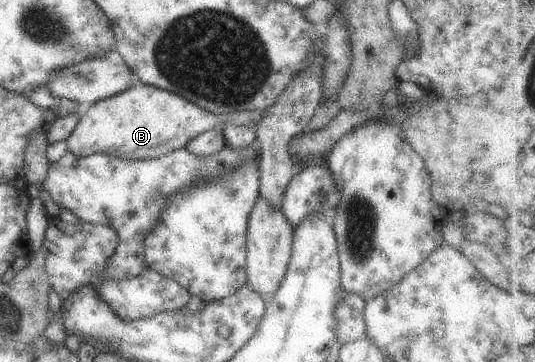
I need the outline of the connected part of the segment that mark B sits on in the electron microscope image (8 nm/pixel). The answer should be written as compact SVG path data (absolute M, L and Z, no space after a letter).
M138 82L121 93L92 103L79 116L64 142L66 151L78 156L99 152L124 160L152 160L183 148L190 139L211 128L223 129L234 125L255 129L261 114L257 110L216 114L200 108L175 92Z

